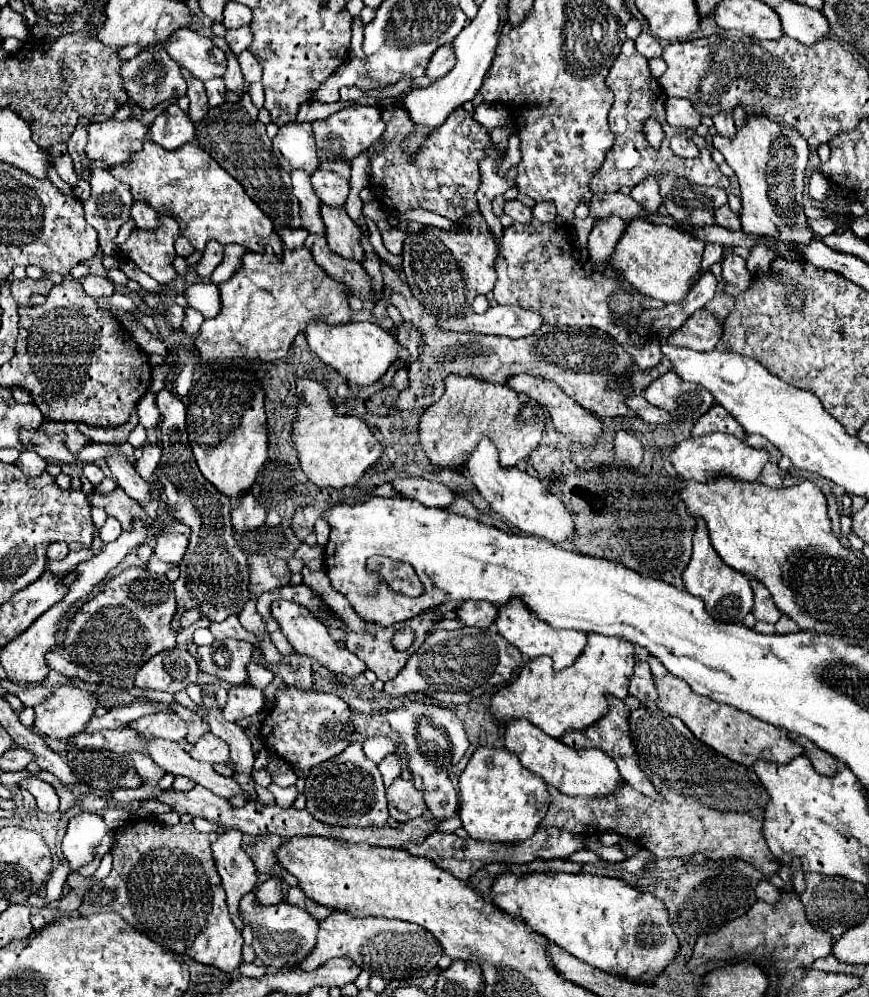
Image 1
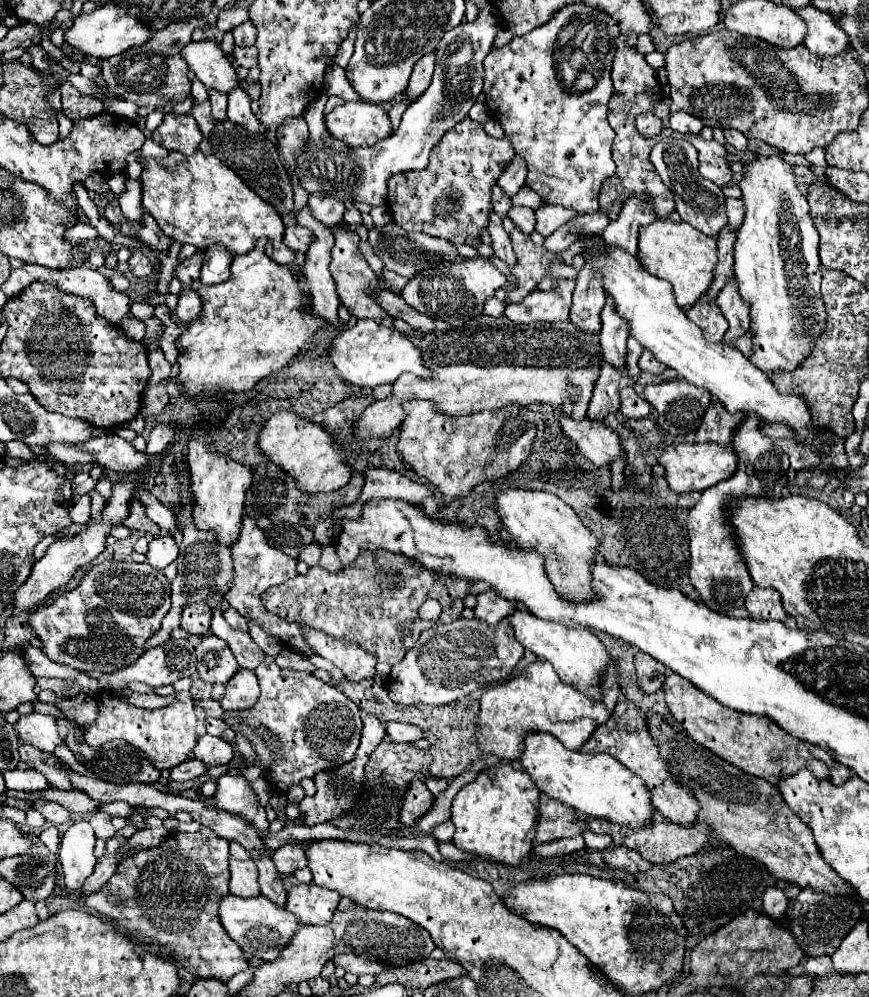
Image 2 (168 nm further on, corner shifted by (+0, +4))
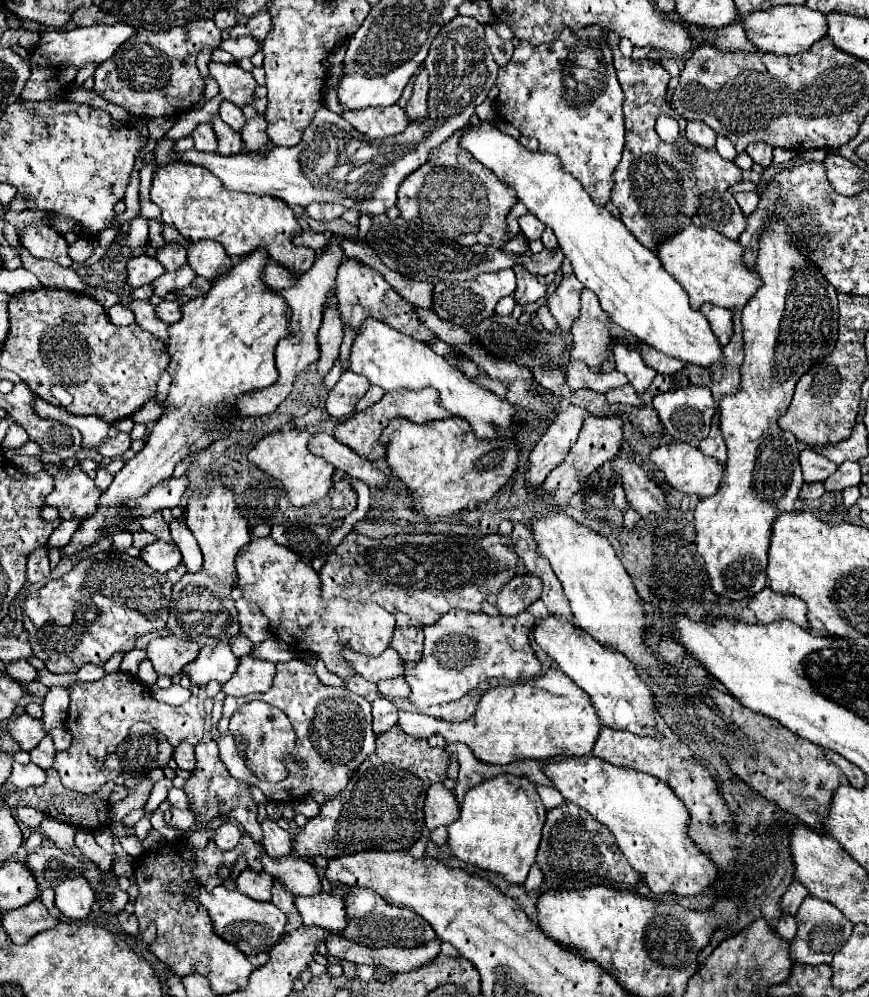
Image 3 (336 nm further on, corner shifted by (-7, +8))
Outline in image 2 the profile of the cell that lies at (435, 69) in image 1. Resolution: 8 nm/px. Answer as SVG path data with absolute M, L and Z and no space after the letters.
M429 52L429 54L425 54L423 58L419 58L417 66L413 68L413 74L411 74L411 80L409 80L409 86L407 86L407 96L409 96L409 100L415 100L415 98L417 98L421 92L425 92L425 88L429 86L431 76L433 76L433 68L435 68L433 54L435 54L435 52Z

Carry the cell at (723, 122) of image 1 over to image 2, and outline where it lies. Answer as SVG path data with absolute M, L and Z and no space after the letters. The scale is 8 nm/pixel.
M723 130L723 134L725 134L725 140L731 146L735 146L737 150L745 150L747 148L747 138L739 130Z

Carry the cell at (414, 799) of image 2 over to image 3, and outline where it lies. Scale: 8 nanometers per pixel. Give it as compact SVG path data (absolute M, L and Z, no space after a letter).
M436 782L428 790L424 814L426 826L434 830L438 826L448 826L456 818L460 818L460 806L456 802L456 796L450 790L446 790L440 782Z

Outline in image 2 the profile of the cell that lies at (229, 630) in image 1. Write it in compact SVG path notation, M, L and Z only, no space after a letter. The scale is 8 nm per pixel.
M229 608L229 610L225 610L223 612L223 616L225 616L225 620L227 620L227 624L231 626L231 628L237 628L237 630L247 630L247 618L243 618L235 608Z

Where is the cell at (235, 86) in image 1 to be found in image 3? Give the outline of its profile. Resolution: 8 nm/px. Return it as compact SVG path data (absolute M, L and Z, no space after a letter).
M260 114L256 118L252 118L252 120L248 120L240 134L242 134L242 140L244 140L248 152L262 150L270 140L268 134L266 134L266 120Z

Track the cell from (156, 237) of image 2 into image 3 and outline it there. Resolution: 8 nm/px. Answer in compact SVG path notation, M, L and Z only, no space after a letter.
M170 242L162 250L158 250L156 260L164 266L166 272L180 270L180 266L186 264L186 248L180 246L180 244L176 244L176 242Z

